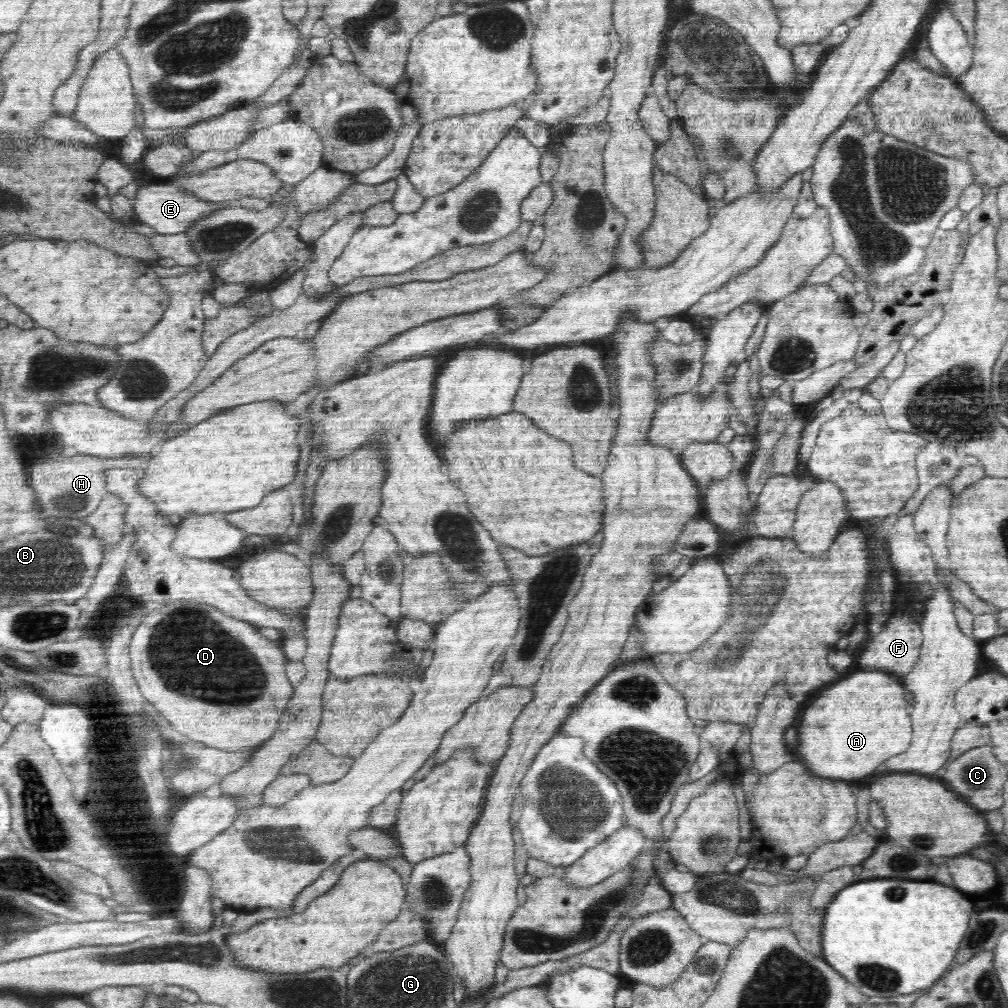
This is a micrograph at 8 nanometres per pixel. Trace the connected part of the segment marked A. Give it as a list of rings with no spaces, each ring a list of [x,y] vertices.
[[[860,668],[852,676],[835,682],[834,686],[824,690],[818,698],[810,699],[803,706],[795,724],[798,732],[798,758],[811,774],[820,778],[854,780],[870,774],[890,756],[902,754],[908,748],[910,738],[913,738],[906,694],[908,692],[899,677],[880,670],[868,671]]]

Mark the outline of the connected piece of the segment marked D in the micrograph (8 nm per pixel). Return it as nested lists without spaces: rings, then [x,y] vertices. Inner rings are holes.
[[[181,600],[181,602],[169,602],[168,604],[166,604],[166,606],[162,606],[162,608],[153,610],[152,612],[150,612],[150,614],[143,616],[142,624],[140,624],[140,626],[137,626],[136,628],[133,628],[133,630],[136,630],[136,632],[134,632],[134,636],[132,636],[132,642],[130,642],[129,644],[130,652],[124,652],[124,653],[129,653],[130,658],[132,658],[132,672],[134,672],[134,679],[136,680],[136,684],[140,686],[140,692],[144,694],[144,698],[146,698],[148,702],[152,702],[151,705],[154,706],[154,710],[158,710],[158,712],[156,713],[162,714],[162,718],[166,718],[166,720],[170,722],[171,726],[182,734],[184,739],[187,738],[192,741],[195,741],[196,743],[200,743],[202,745],[210,746],[212,748],[217,748],[224,751],[241,751],[244,749],[255,750],[256,748],[260,748],[262,743],[266,743],[268,740],[270,740],[270,738],[274,736],[277,730],[281,729],[282,719],[283,719],[282,716],[286,714],[287,706],[295,690],[292,687],[290,681],[288,681],[288,676],[286,671],[286,664],[288,662],[288,658],[285,655],[285,652],[283,651],[280,642],[276,642],[276,641],[270,642],[270,640],[264,638],[264,636],[260,636],[260,634],[258,634],[258,632],[256,632],[256,630],[254,630],[254,628],[250,626],[250,624],[246,624],[246,622],[238,622],[236,618],[224,614],[224,612],[220,611],[220,609],[212,605],[207,605],[199,602],[192,602],[188,600]],[[200,686],[206,686],[206,688],[202,688],[202,690],[206,690],[206,694],[198,694],[198,690],[200,690]]]

